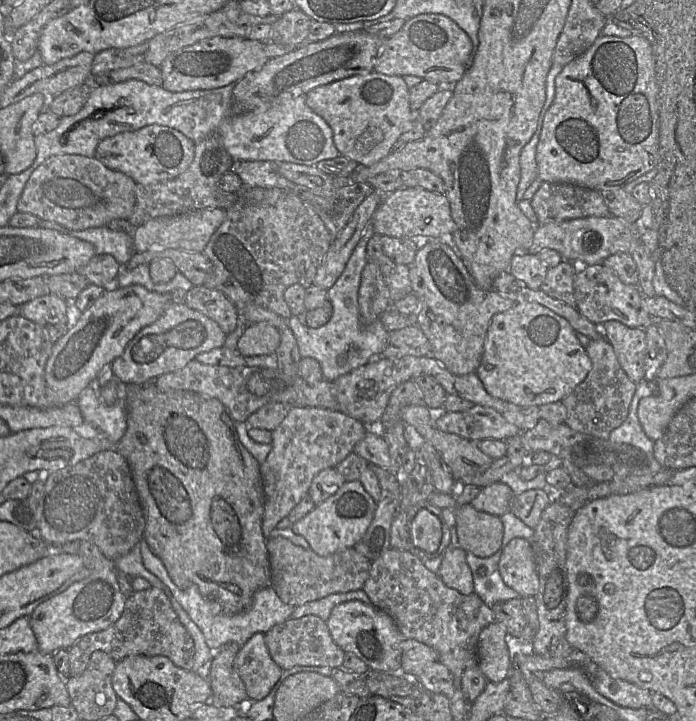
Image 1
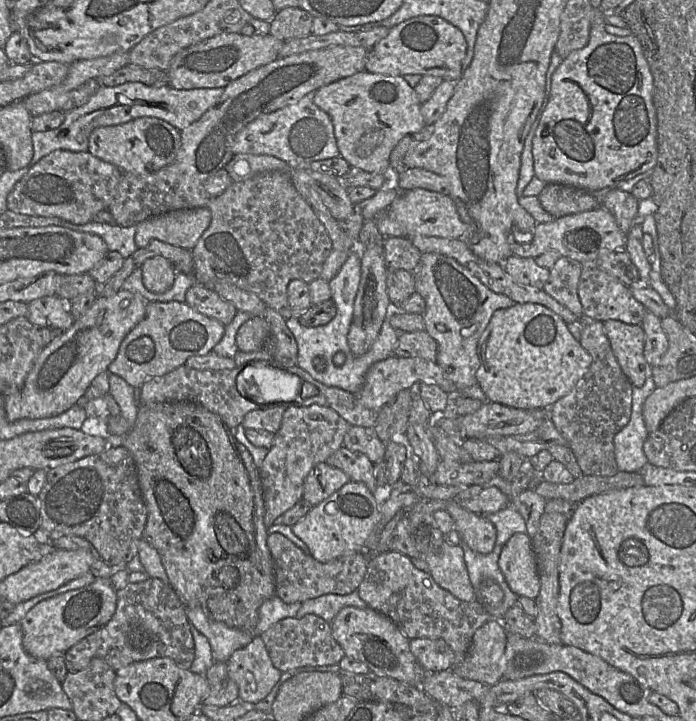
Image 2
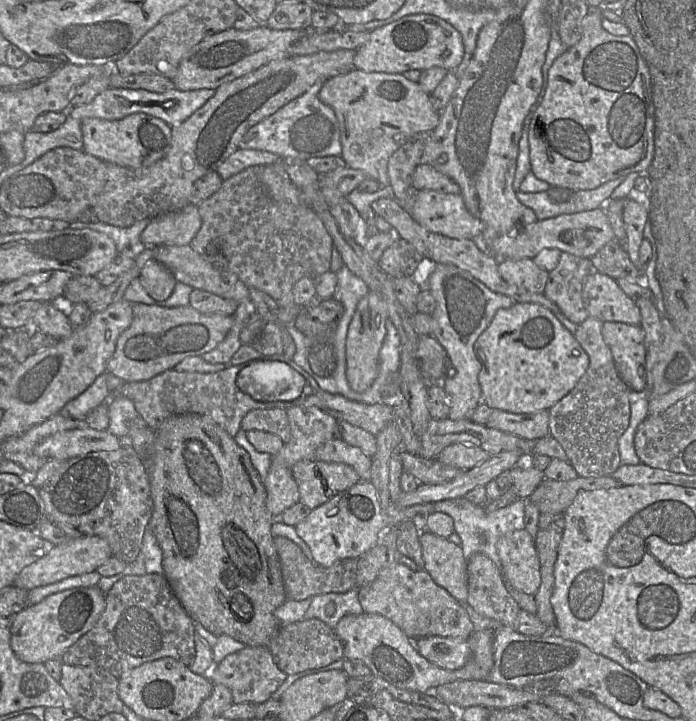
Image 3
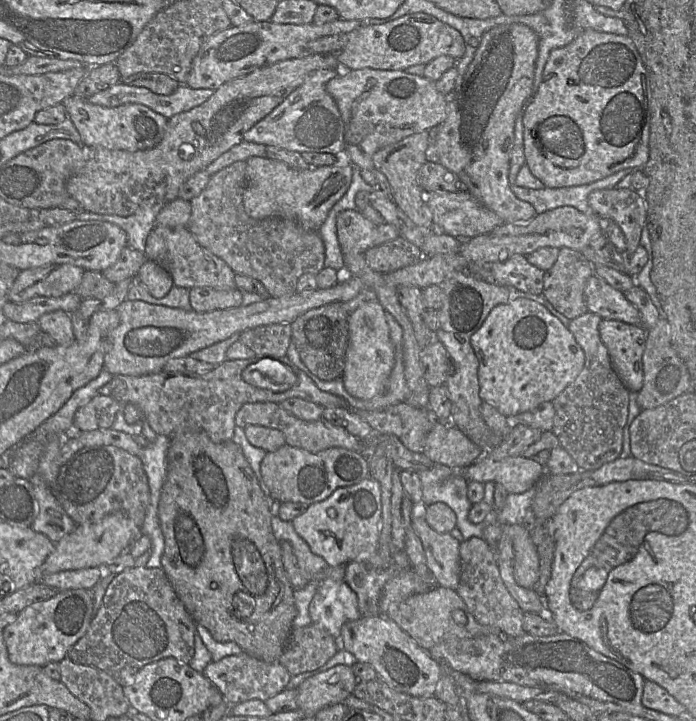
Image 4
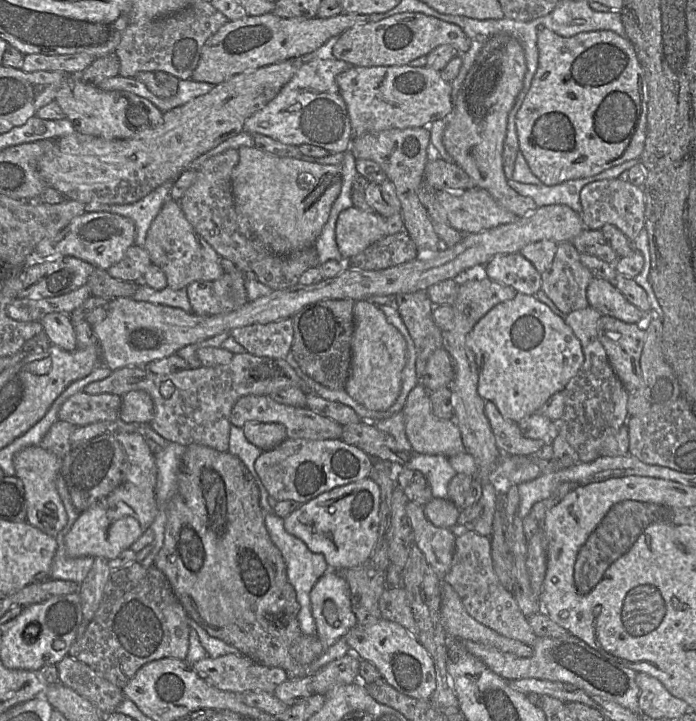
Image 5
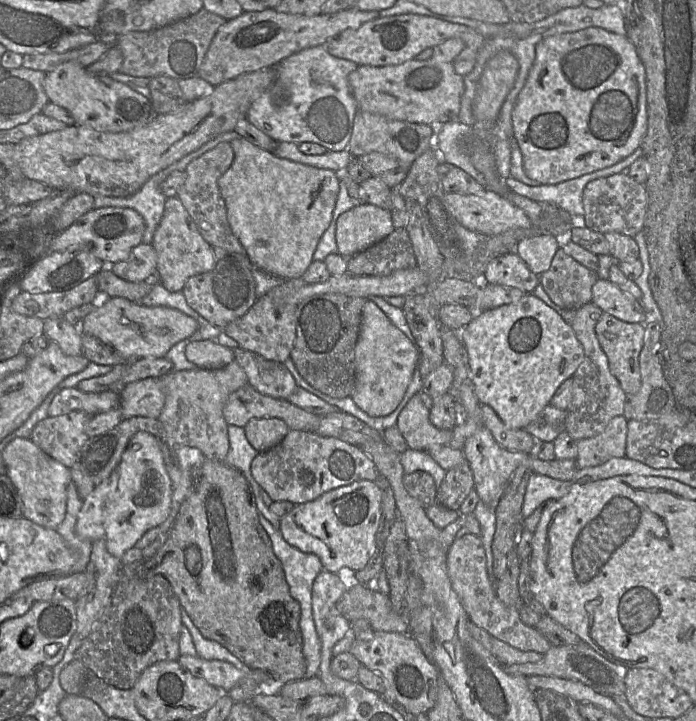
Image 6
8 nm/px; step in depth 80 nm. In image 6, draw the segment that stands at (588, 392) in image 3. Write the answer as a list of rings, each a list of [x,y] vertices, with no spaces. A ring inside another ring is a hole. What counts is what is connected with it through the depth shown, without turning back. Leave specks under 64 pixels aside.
[[[592,302],[577,309],[570,325],[576,338],[581,343],[584,350],[584,360],[574,373],[572,386],[572,400],[567,410],[566,429],[567,433],[576,442],[581,439],[592,438],[602,433],[609,422],[617,416],[623,416],[626,394],[621,388],[618,380],[609,369],[608,359],[602,350],[596,336],[595,327],[604,312]]]

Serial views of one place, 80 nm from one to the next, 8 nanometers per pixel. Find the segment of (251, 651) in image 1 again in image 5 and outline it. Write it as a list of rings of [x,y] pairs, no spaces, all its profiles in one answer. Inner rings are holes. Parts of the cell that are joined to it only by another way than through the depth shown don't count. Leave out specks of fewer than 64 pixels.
[[[228,654],[217,658],[206,657],[191,666],[202,679],[218,689],[236,694],[273,693],[278,685],[289,679],[282,668],[265,666],[243,655]]]

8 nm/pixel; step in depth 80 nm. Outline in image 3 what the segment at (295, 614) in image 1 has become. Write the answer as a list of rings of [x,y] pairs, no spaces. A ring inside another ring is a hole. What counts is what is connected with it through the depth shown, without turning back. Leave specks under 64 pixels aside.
[[[354,588],[345,593],[314,596],[304,614],[304,619],[318,619],[334,630],[344,616],[364,613],[358,600],[357,590]]]

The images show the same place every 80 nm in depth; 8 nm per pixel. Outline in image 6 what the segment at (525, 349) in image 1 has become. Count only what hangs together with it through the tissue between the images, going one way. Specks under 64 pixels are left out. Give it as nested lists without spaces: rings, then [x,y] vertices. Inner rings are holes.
[[[525,294],[519,301],[512,304],[475,313],[473,319],[459,332],[459,336],[467,354],[469,379],[473,384],[476,397],[480,404],[490,406],[497,413],[503,423],[511,429],[525,429],[525,427],[531,423],[546,406],[550,405],[550,401],[559,386],[565,380],[573,377],[577,368],[584,360],[583,347],[576,338],[571,325],[566,323],[557,312],[533,294]]]

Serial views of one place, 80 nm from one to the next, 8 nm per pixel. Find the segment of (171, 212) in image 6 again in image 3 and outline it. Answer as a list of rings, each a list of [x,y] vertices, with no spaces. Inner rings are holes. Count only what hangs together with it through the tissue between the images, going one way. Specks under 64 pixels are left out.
[[[190,244],[183,246],[155,246],[154,260],[166,266],[178,282],[182,282],[195,289],[208,291],[223,298],[233,299],[238,303],[250,298],[248,287],[233,272],[215,268],[210,262],[194,251]]]

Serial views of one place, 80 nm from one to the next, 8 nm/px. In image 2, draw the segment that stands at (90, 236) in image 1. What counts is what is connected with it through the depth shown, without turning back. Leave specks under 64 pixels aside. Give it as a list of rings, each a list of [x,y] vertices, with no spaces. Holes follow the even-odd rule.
[[[89,222],[86,224],[71,224],[72,230],[92,233],[100,236],[109,251],[119,252],[124,259],[134,254],[138,247],[135,244],[137,226],[121,227],[118,225]]]

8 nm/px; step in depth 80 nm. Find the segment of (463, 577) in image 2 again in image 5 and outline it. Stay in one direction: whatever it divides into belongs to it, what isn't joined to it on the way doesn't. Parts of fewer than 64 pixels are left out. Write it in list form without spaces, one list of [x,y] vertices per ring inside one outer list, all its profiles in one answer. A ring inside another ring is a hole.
[[[408,501],[406,513],[415,544],[425,556],[427,563],[442,579],[450,570],[455,550],[455,536],[450,529],[432,525],[424,514],[423,506]]]

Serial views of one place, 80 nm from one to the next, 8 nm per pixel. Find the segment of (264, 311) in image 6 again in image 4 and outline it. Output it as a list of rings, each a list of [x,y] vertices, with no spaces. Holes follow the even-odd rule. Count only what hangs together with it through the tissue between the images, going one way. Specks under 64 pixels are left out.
[[[291,323],[258,326],[240,333],[239,341],[257,356],[271,357],[291,366],[287,350],[292,341]]]

